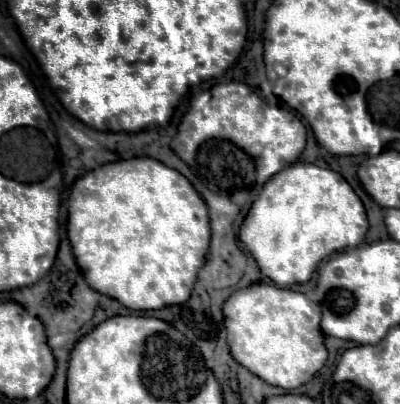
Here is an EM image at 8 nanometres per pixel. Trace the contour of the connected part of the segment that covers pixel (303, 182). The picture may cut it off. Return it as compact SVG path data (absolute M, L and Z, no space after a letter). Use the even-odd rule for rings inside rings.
M293 163L263 185L259 197L251 205L251 211L241 225L239 235L247 249L251 251L251 255L255 257L261 273L267 275L279 287L289 287L295 283L309 281L317 265L327 255L345 247L357 247L363 241L367 229L369 225L365 207L351 189L351 185L339 173L331 169L321 169L311 163Z

